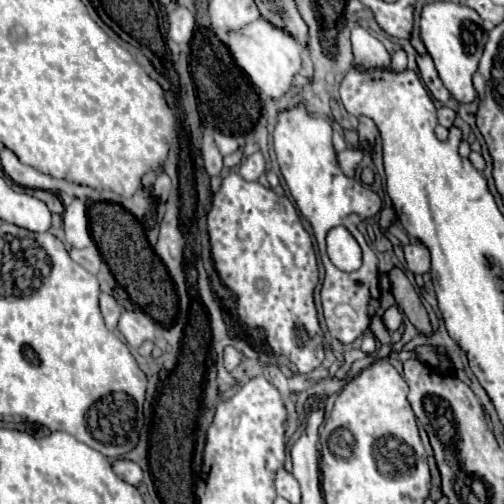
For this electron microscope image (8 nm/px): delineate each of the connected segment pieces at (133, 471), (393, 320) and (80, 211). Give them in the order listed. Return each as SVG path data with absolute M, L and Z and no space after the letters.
M114 460L114 462L112 462L112 470L114 470L122 480L126 480L126 482L132 484L132 486L138 486L140 480L142 480L142 470L140 470L140 466L138 466L136 462L132 462L132 460Z
M390 306L390 308L380 316L380 320L382 320L384 326L392 332L392 330L398 330L398 328L400 328L400 324L402 324L402 314L400 314L400 310L398 310L396 306Z
M74 200L70 206L66 206L64 232L66 232L66 242L72 244L74 248L88 248L88 246L92 246L86 204L82 200Z

